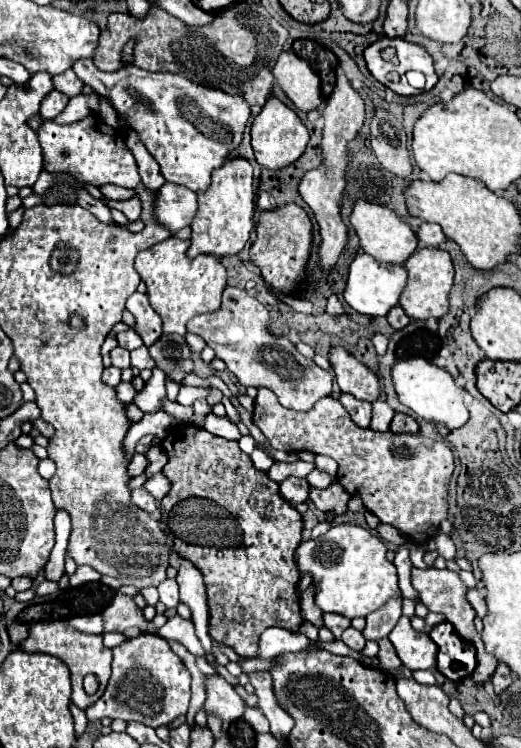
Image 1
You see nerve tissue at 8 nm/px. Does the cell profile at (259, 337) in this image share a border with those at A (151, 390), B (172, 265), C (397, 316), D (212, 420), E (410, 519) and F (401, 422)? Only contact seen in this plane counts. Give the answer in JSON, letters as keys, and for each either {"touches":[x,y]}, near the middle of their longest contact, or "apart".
{"A":"apart","B":{"touches":[206,312]},"C":"apart","D":"apart","E":{"touches":[290,407]},"F":"apart"}

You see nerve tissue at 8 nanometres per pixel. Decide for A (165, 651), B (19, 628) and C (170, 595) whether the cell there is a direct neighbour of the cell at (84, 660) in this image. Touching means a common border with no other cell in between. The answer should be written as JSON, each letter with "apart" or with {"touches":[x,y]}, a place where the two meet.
{"A":{"touches":[107,682]},"B":{"touches":[26,637]},"C":"apart"}

